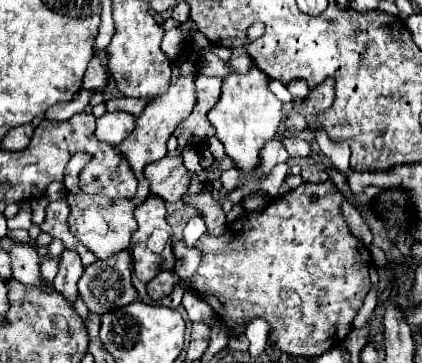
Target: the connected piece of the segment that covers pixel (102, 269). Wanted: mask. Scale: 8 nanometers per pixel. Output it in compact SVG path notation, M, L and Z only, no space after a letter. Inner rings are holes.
M121 250L115 256L97 260L85 268L79 280L79 296L83 298L89 312L101 316L137 300L135 290L131 288L129 260L129 252Z

